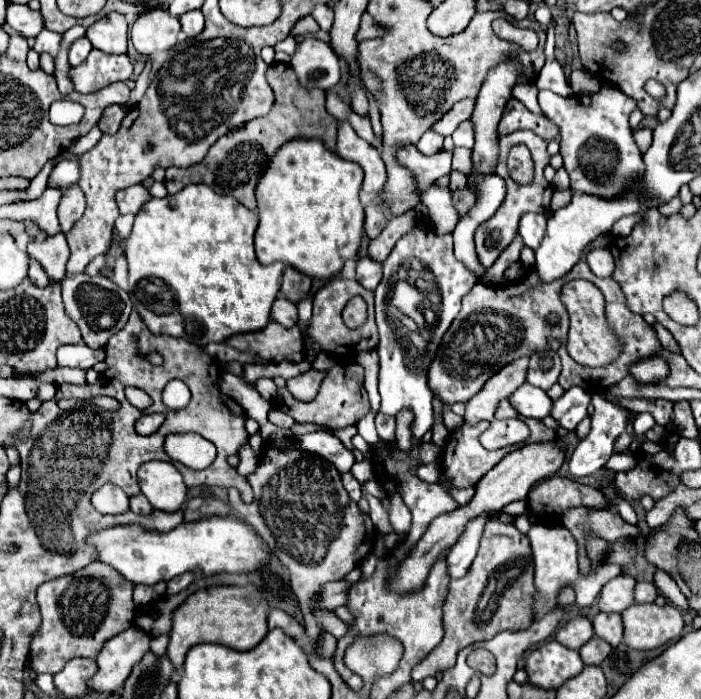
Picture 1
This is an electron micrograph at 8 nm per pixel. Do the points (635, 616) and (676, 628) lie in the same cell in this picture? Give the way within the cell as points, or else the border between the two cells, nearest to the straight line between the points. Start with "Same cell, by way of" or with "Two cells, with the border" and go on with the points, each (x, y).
Same cell, by way of (656, 624)

